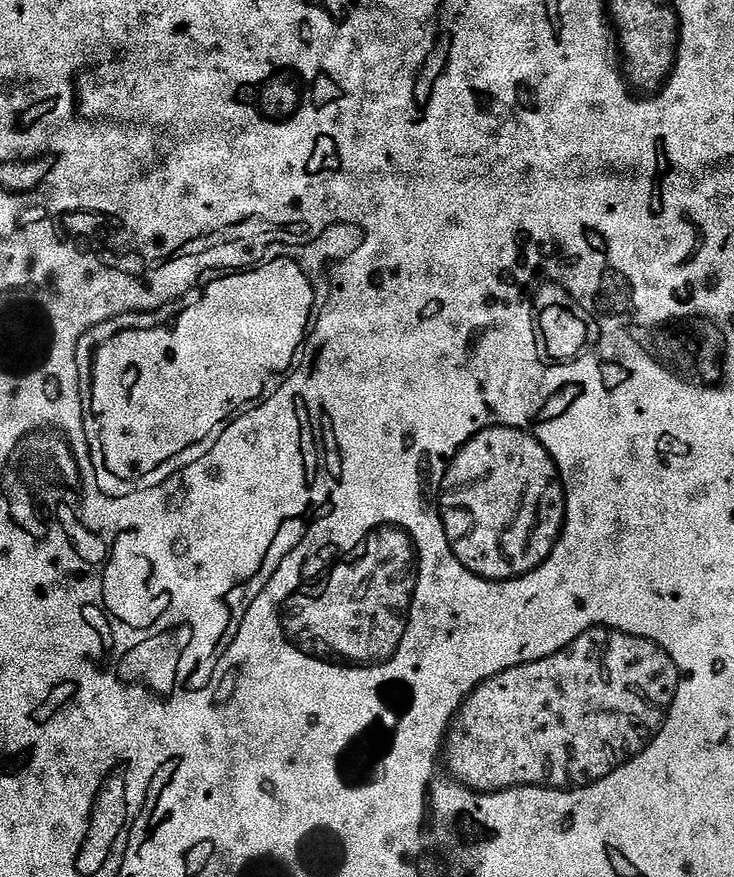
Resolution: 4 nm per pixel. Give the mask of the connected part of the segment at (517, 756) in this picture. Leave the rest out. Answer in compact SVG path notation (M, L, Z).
M590 628L563 652L482 682L448 725L442 760L452 779L475 792L507 788L586 788L643 752L669 719L680 685L678 666L660 645L613 628Z

